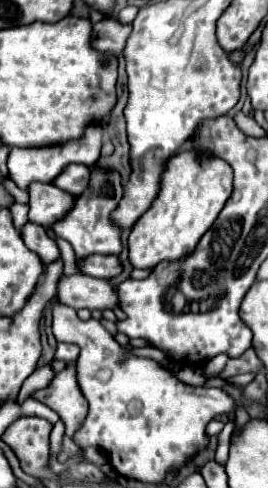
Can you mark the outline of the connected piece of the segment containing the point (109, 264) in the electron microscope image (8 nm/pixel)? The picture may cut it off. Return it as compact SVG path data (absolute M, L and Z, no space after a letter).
M89 256L87 260L79 262L79 268L83 274L93 278L105 278L111 280L123 272L123 264L119 256Z

